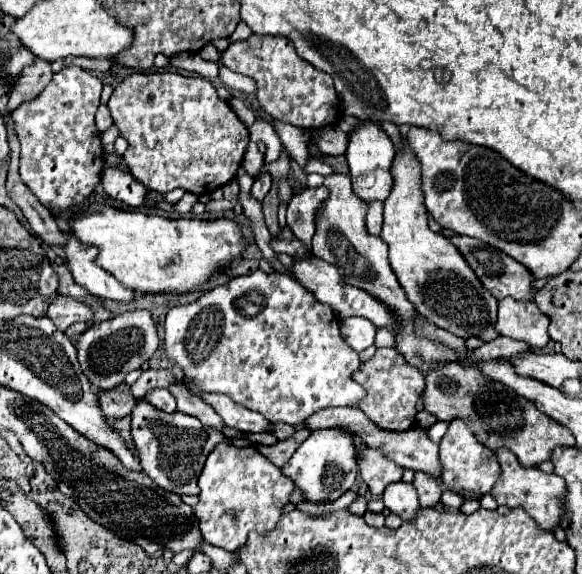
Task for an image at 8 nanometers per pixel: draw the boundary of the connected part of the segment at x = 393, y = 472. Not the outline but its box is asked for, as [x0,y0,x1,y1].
[360,448,402,494]

